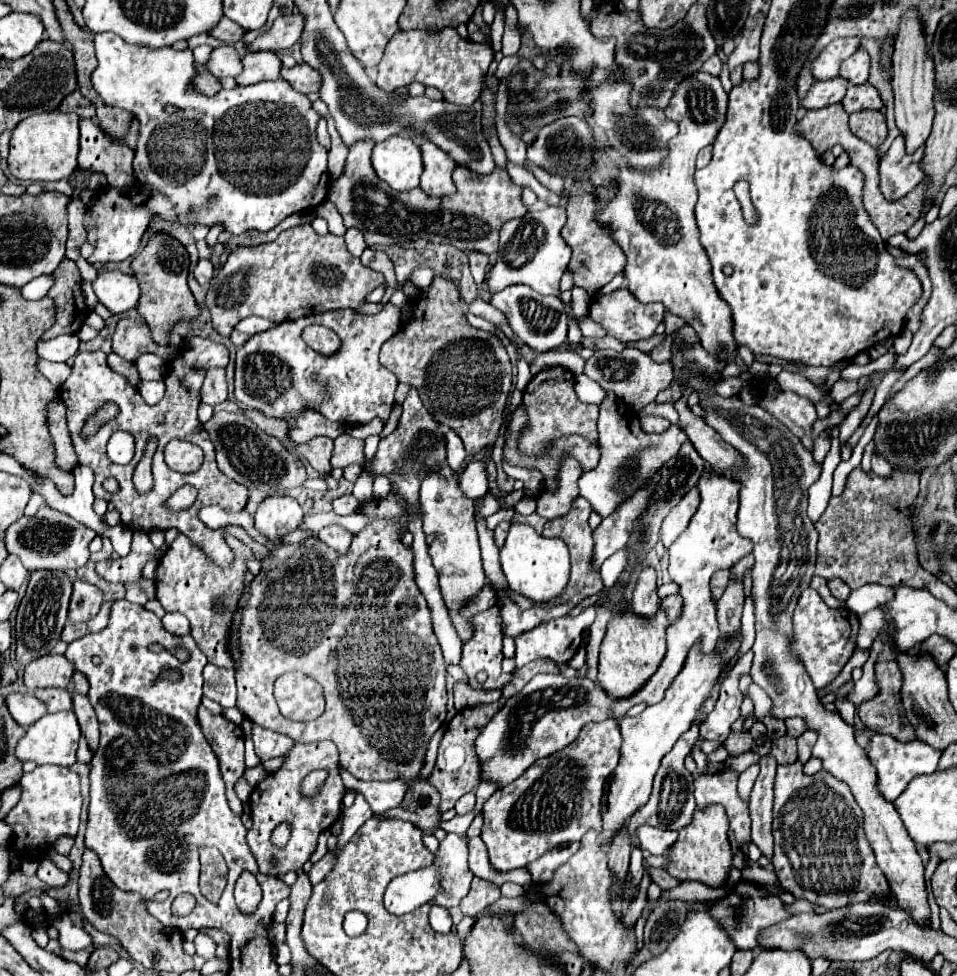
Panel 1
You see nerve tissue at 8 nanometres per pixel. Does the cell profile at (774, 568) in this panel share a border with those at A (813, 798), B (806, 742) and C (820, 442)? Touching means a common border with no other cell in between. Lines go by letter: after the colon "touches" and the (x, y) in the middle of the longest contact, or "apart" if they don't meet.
A: touches (862, 825)
B: touches (815, 741)
C: touches (815, 459)

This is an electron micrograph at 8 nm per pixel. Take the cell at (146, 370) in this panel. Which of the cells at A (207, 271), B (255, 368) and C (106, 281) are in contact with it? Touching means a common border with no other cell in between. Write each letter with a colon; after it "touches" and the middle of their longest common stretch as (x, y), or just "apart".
A: apart
B: apart
C: apart

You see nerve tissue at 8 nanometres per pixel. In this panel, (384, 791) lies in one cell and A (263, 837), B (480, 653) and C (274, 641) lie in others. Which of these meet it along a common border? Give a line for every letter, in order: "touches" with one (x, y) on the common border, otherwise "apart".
A: touches (341, 778)
B: apart
C: touches (379, 781)

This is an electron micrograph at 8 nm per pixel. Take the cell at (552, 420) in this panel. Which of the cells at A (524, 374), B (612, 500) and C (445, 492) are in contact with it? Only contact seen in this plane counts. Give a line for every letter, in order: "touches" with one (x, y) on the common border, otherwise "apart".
A: touches (527, 383)
B: touches (597, 426)
C: apart

